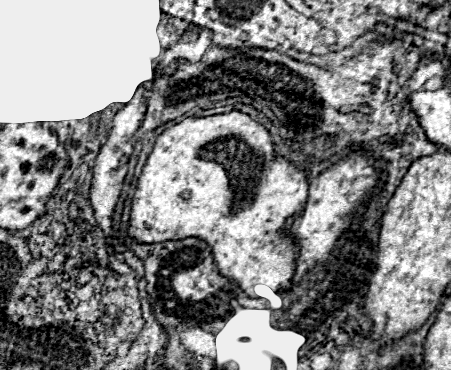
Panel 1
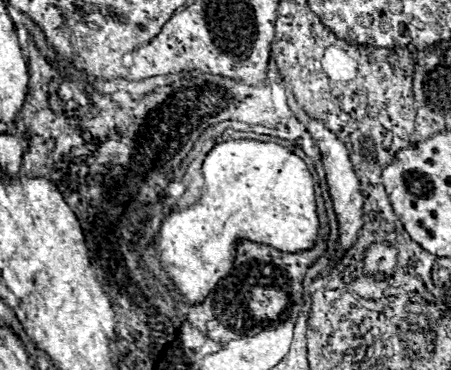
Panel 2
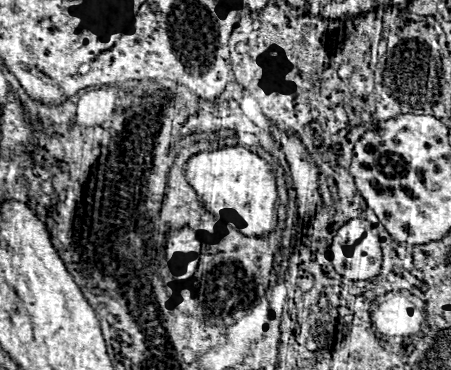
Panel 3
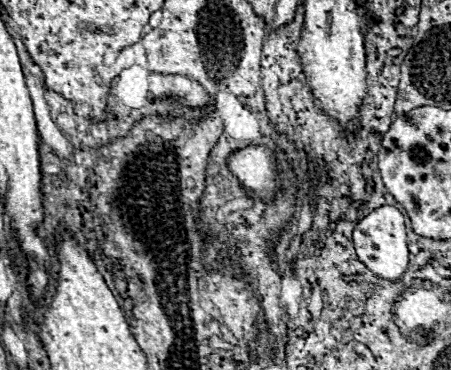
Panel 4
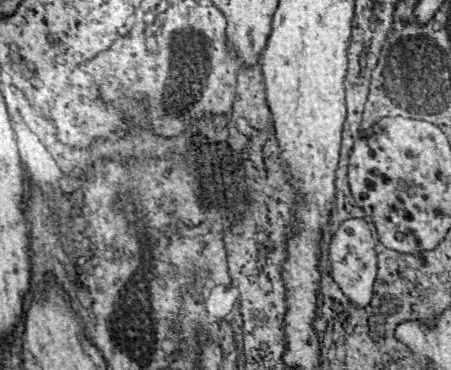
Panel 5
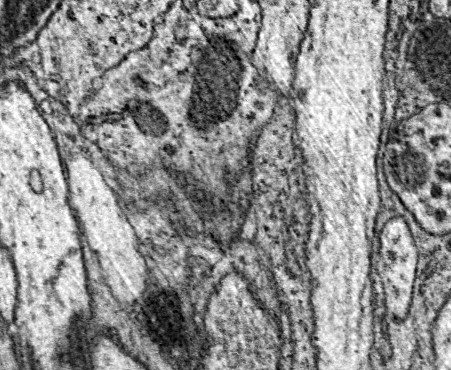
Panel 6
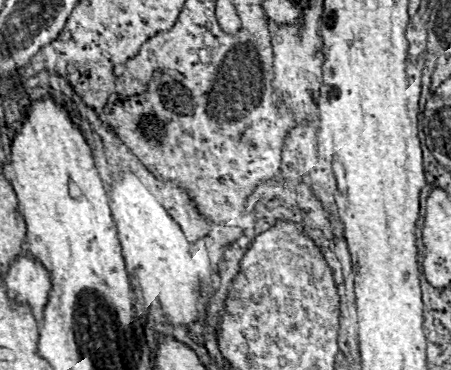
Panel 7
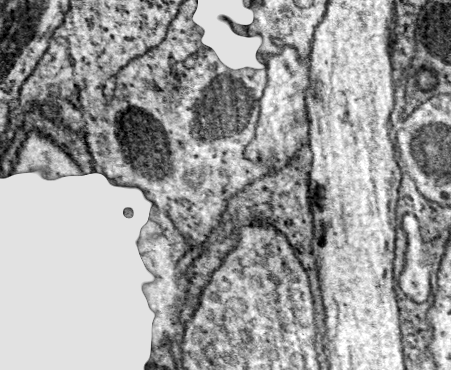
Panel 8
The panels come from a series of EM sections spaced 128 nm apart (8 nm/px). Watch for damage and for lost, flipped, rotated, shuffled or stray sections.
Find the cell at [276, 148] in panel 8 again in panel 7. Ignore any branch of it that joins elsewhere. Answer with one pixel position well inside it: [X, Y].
[298, 50]

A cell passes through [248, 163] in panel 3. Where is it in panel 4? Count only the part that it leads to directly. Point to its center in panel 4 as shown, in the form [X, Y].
[254, 166]

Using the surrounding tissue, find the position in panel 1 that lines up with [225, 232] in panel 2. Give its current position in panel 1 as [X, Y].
[232, 216]

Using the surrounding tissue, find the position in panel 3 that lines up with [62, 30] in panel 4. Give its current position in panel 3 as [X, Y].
[36, 47]

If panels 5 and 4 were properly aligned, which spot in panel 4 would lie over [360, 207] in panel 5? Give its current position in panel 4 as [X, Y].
[395, 196]

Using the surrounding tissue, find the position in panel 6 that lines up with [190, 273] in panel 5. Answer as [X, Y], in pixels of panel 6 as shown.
[227, 268]

